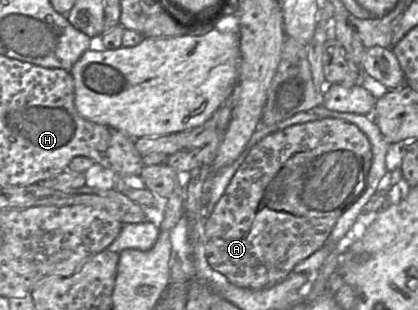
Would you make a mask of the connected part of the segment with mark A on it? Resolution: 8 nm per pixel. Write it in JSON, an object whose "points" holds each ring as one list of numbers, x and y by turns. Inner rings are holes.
{"points":[[324,118,287,127,271,133,255,144,239,167,224,194,216,204,204,228,205,253,209,265,224,275,233,285,252,290,263,290,286,279,302,260,326,244,338,218,363,194,372,163,372,148,367,136,355,125,340,119]]}

